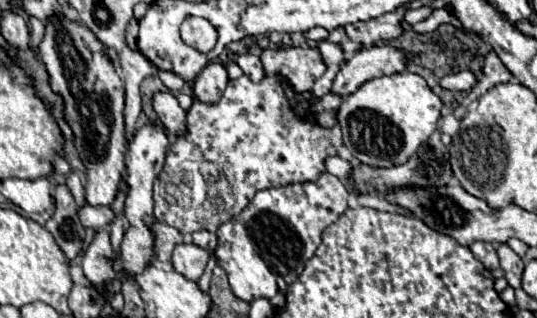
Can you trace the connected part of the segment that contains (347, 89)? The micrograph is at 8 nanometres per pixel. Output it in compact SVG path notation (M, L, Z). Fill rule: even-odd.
M391 44L363 48L343 64L343 68L337 72L331 90L343 96L353 94L363 82L371 78L403 72L409 58L411 58L409 52L399 50Z

